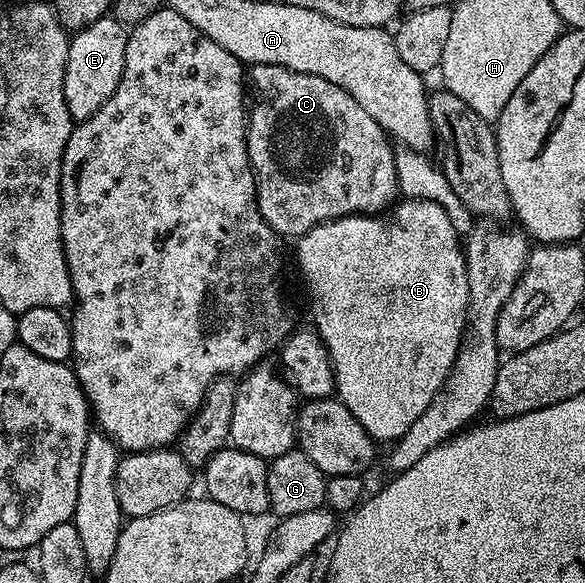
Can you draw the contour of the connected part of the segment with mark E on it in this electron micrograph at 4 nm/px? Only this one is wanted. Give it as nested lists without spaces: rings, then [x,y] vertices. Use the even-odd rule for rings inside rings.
[[[98,18],[70,38],[68,60],[64,68],[64,100],[75,123],[90,118],[116,92],[124,72],[128,30],[117,18]]]

